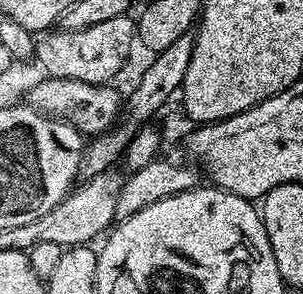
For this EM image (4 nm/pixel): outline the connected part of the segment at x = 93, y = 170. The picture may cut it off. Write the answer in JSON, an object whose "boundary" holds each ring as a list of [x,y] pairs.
{"boundary":[[[194,33],[181,36],[181,40],[176,40],[174,44],[169,44],[169,48],[158,51],[155,58],[143,70],[143,75],[139,78],[139,83],[131,90],[131,95],[126,95],[122,103],[122,113],[127,113],[123,119],[120,117],[106,132],[100,132],[86,143],[83,151],[83,165],[81,174],[84,179],[97,176],[101,172],[112,169],[122,159],[125,148],[133,140],[133,136],[139,131],[140,126],[148,125],[151,118],[167,102],[167,97],[171,93],[178,91],[185,80],[185,72],[189,68],[189,60],[193,56],[195,47]]]}

